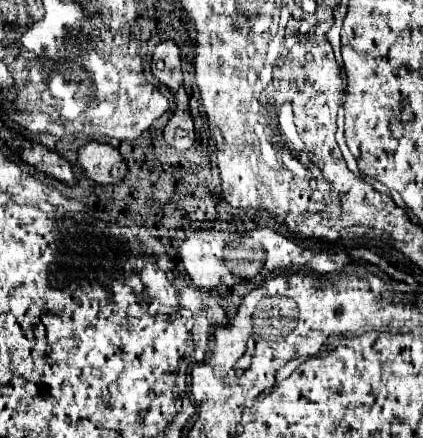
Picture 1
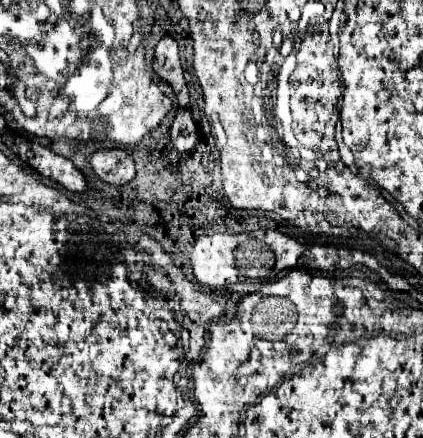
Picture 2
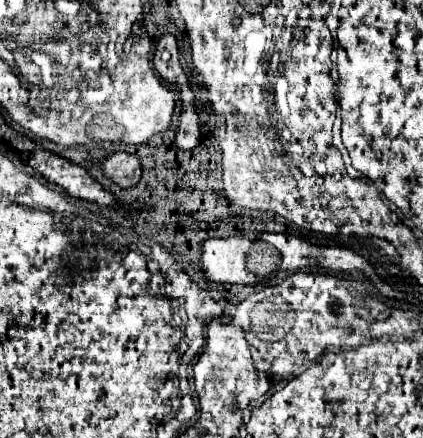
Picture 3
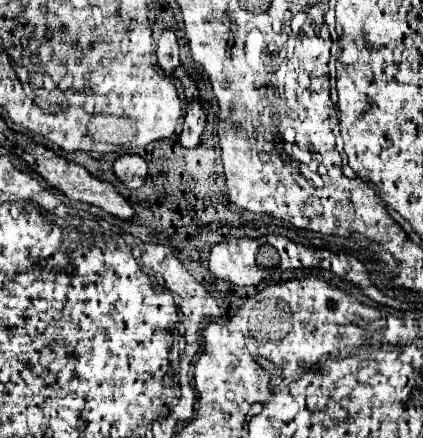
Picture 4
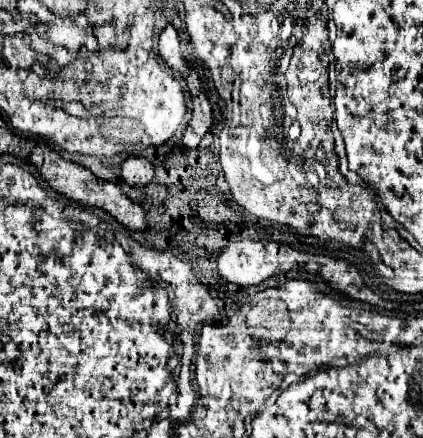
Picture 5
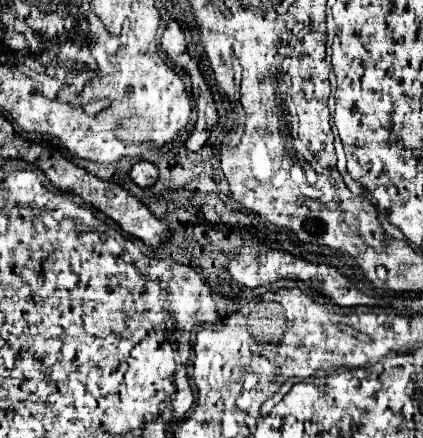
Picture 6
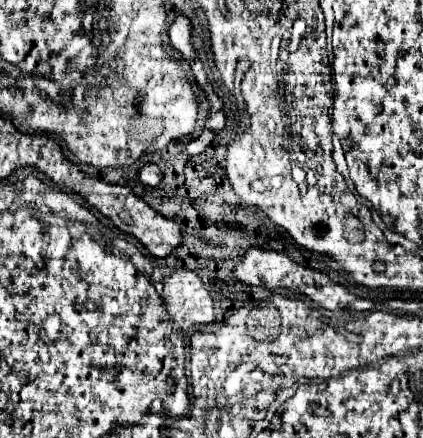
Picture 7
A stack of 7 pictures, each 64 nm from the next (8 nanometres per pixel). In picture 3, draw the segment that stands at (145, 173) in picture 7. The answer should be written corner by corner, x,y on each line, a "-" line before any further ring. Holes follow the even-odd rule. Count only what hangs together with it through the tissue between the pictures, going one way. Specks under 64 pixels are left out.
116,152
110,158
106,158
102,170
110,180
114,180
122,188
136,186
142,176
142,164
138,156
128,152

